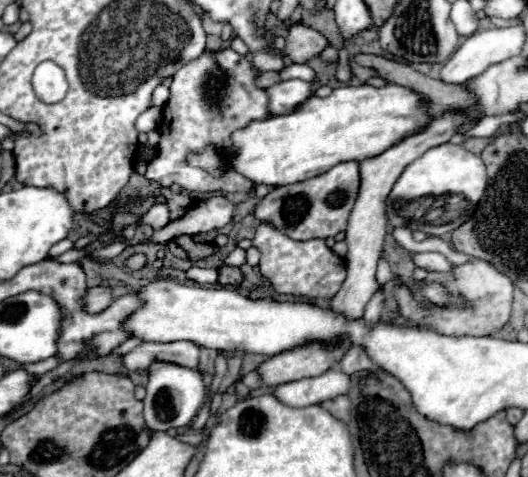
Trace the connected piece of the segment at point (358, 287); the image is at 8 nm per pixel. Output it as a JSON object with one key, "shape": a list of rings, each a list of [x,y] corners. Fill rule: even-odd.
{"shape":[[[444,115],[440,119],[432,119],[432,123],[422,129],[420,133],[406,137],[402,143],[390,147],[388,151],[384,151],[378,157],[366,159],[360,163],[360,191],[356,197],[356,203],[350,211],[348,217],[348,227],[346,227],[346,243],[348,243],[348,253],[344,257],[346,261],[346,269],[348,269],[348,277],[344,281],[344,285],[340,287],[340,291],[332,297],[330,307],[338,307],[338,311],[350,311],[350,315],[362,315],[366,303],[370,301],[370,297],[374,295],[374,291],[378,291],[378,283],[376,283],[376,263],[380,259],[382,253],[382,245],[384,245],[384,237],[388,233],[388,219],[386,219],[386,199],[388,193],[392,191],[394,183],[398,181],[398,177],[402,175],[402,171],[420,155],[424,155],[428,149],[442,145],[446,141],[450,141],[450,137],[456,133],[454,127],[458,127],[458,123],[464,123],[466,115]]]}

